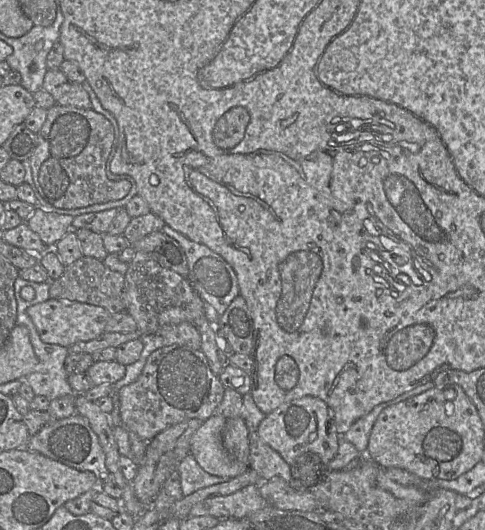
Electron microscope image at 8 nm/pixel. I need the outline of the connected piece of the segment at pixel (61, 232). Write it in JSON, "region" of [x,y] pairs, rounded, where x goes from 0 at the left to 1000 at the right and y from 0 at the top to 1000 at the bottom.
{"region":[[[72,392],[54,421],[105,470],[148,434],[151,413],[153,409],[142,404],[122,404],[87,392]]]}

